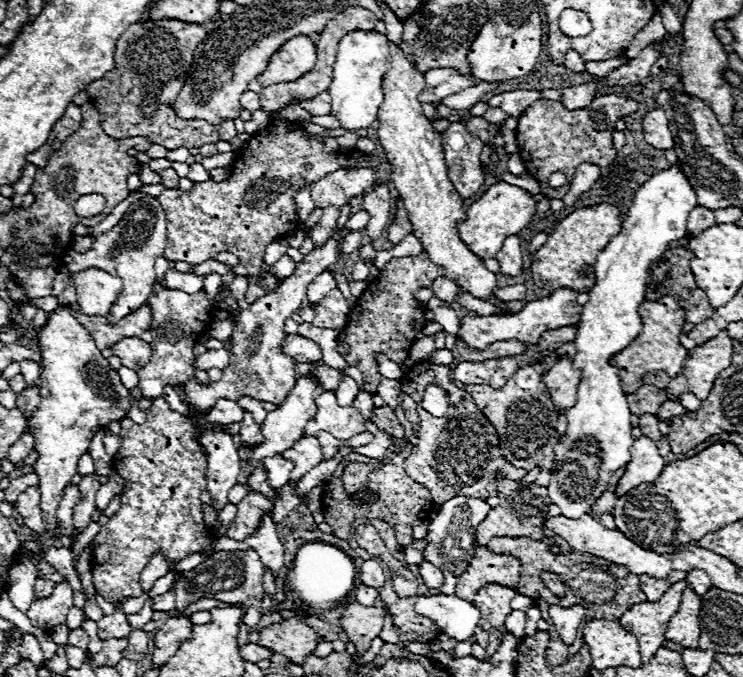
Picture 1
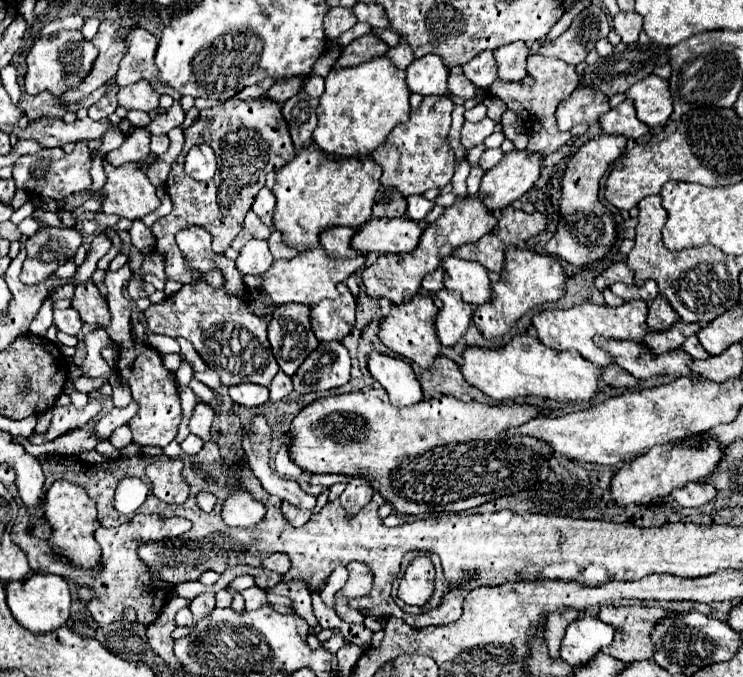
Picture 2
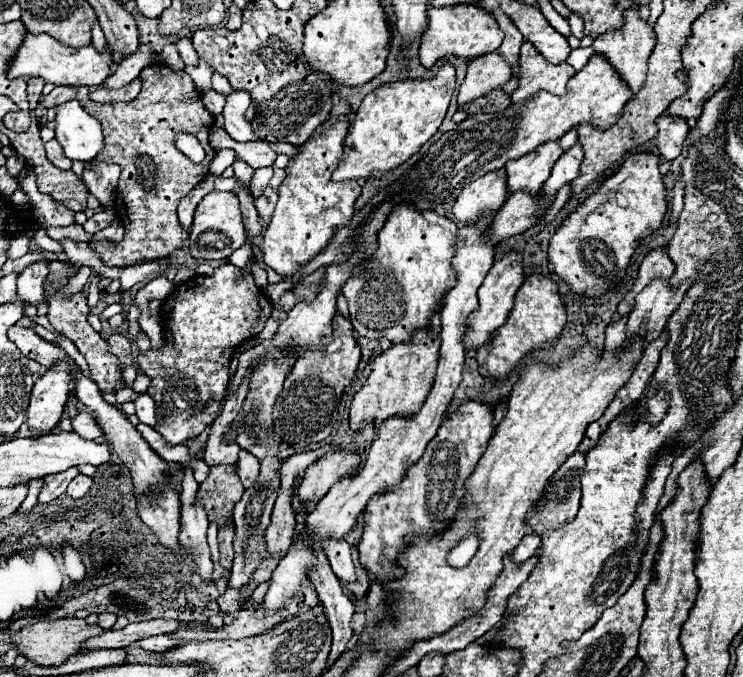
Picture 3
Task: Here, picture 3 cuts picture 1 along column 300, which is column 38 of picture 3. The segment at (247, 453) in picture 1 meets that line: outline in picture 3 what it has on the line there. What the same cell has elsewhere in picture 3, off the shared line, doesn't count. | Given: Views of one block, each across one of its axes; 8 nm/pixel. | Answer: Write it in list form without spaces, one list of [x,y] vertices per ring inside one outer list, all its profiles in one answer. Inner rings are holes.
[[[66,362],[50,366],[34,382],[28,408],[28,428],[32,438],[44,436],[44,432],[50,432],[60,422],[72,384],[72,364]]]

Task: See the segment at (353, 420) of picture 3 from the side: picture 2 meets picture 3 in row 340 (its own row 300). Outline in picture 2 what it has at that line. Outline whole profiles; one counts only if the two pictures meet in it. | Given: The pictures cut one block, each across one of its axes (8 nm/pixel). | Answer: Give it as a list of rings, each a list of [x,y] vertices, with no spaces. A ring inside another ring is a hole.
[[[416,294],[412,300],[402,304],[392,304],[392,310],[386,318],[380,320],[378,338],[398,356],[408,358],[410,362],[416,362],[420,368],[430,368],[432,360],[442,352],[440,342],[436,340],[436,328],[434,328],[434,316],[438,312],[436,300],[432,296]]]

